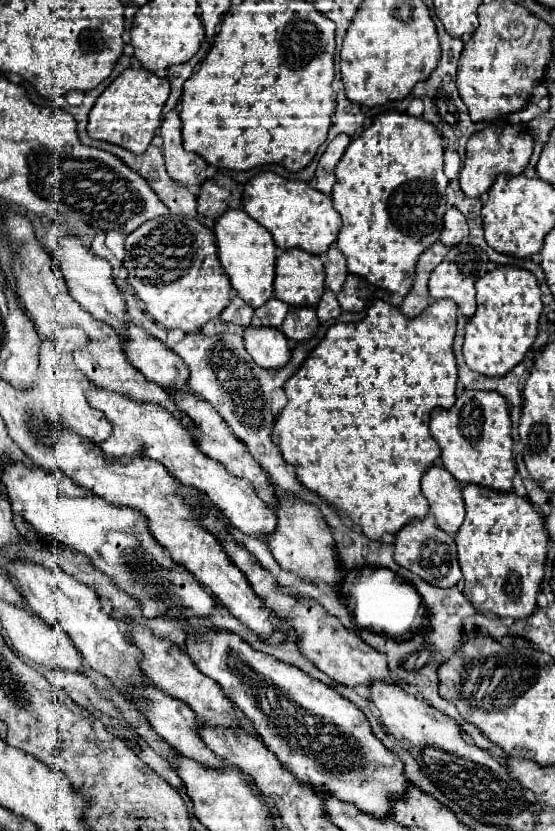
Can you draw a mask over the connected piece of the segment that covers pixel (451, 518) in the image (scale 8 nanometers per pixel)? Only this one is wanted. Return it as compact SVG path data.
M432 466L422 478L422 494L426 496L426 500L430 504L430 514L436 518L438 528L444 530L446 534L454 536L464 522L464 500L462 500L460 484L454 480L454 476L440 466Z

